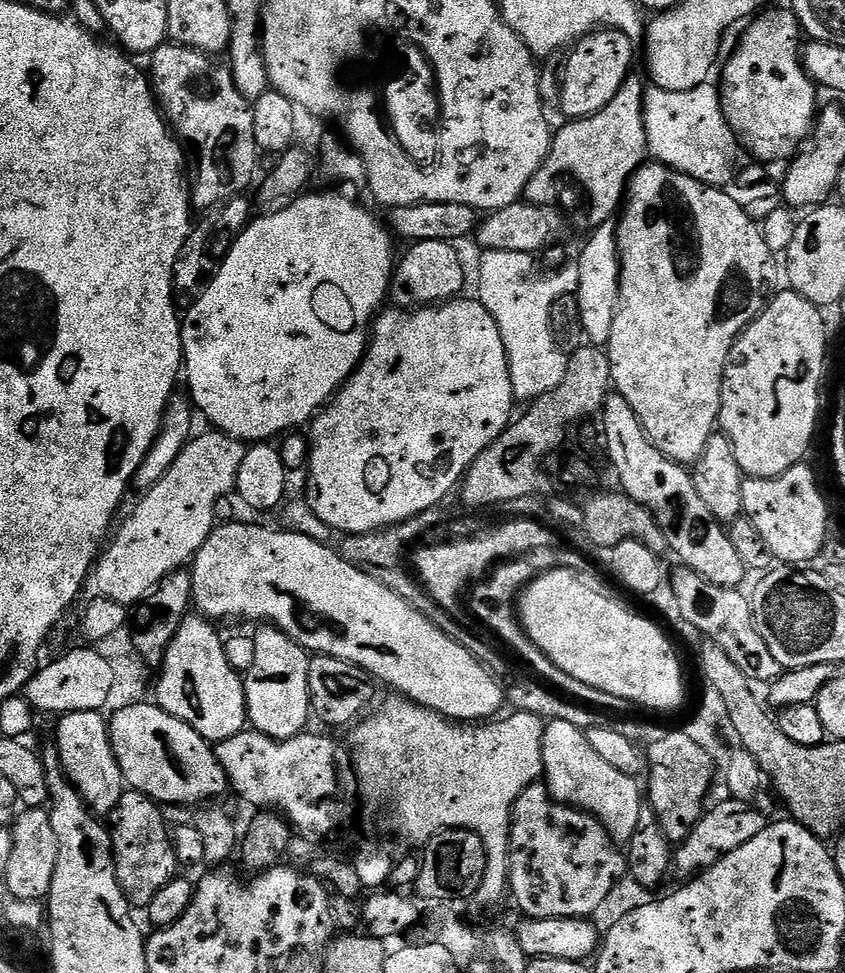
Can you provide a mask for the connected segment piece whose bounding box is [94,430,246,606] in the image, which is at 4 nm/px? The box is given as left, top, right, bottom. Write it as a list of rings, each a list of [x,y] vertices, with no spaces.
[[[207,431],[201,436],[200,433],[193,435],[182,454],[174,458],[168,473],[153,488],[147,489],[141,495],[144,497],[137,502],[136,509],[125,518],[124,525],[115,529],[110,543],[103,549],[94,565],[94,584],[96,580],[97,588],[95,591],[99,595],[120,604],[136,606],[154,592],[170,573],[191,565],[196,559],[196,552],[206,542],[217,523],[215,502],[227,497],[235,489],[238,470],[246,451],[245,441],[235,440],[224,432]]]

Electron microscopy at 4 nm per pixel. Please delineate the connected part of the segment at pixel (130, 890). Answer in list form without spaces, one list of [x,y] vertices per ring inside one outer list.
[[[125,791],[118,806],[110,813],[112,858],[116,861],[116,877],[129,905],[136,910],[147,909],[154,894],[177,875],[176,847],[172,844],[170,824],[164,821],[161,805],[141,792]]]

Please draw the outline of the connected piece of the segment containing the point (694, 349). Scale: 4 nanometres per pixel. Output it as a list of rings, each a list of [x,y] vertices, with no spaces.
[[[645,162],[628,181],[626,195],[622,200],[622,211],[616,224],[616,245],[620,251],[620,301],[614,314],[614,326],[610,326],[606,351],[615,391],[622,398],[626,398],[630,406],[634,406],[634,414],[638,414],[650,442],[654,442],[654,446],[658,446],[658,450],[662,450],[666,458],[675,460],[677,464],[695,465],[706,442],[717,431],[720,419],[720,387],[730,350],[741,332],[760,317],[761,310],[770,299],[768,283],[776,276],[776,260],[772,257],[772,248],[768,245],[767,238],[760,233],[760,228],[761,225],[748,217],[723,187],[703,184],[664,164]]]

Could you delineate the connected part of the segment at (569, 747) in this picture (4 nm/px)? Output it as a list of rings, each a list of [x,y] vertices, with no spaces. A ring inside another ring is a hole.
[[[549,720],[544,725],[542,762],[544,763],[542,780],[547,784],[553,800],[557,800],[559,804],[570,804],[574,808],[581,808],[591,816],[600,817],[602,826],[610,834],[610,838],[615,840],[617,845],[627,845],[634,834],[634,829],[638,827],[638,814],[646,806],[645,797],[642,795],[642,784],[637,777],[621,774],[616,767],[609,766],[590,746],[587,731],[578,726],[570,726],[570,722],[561,720]]]

